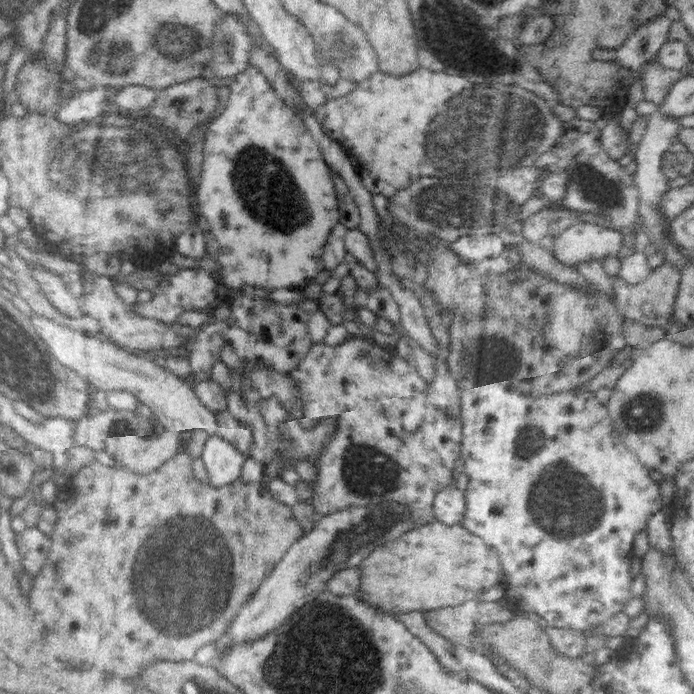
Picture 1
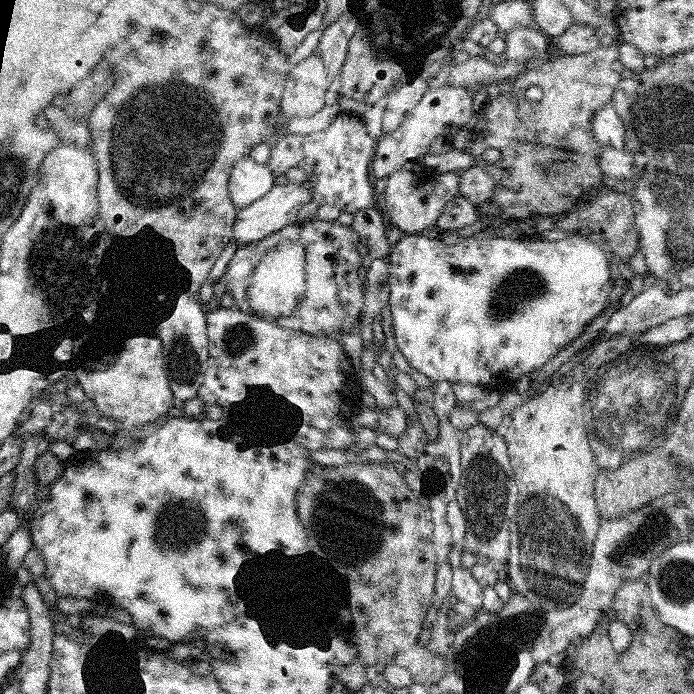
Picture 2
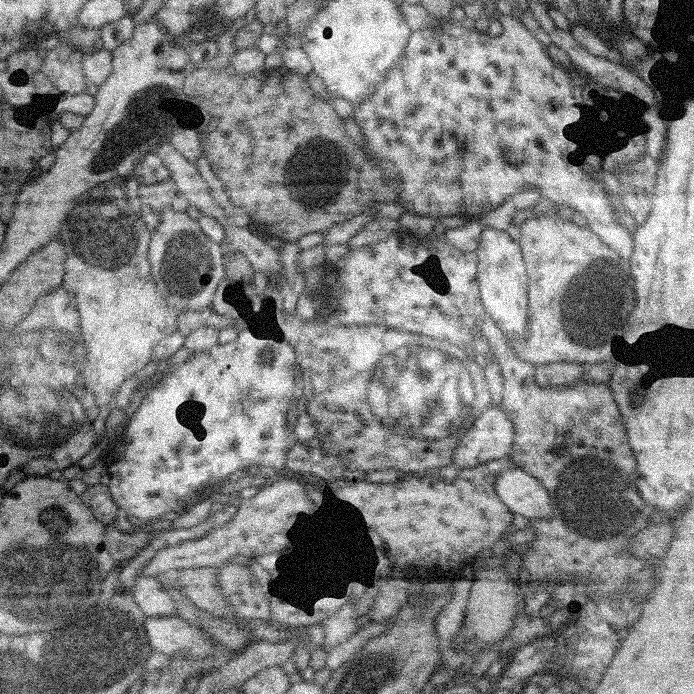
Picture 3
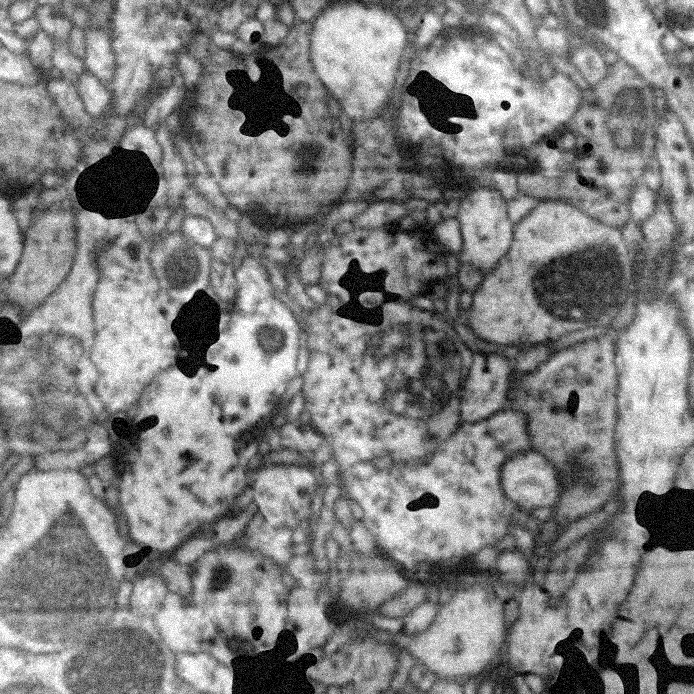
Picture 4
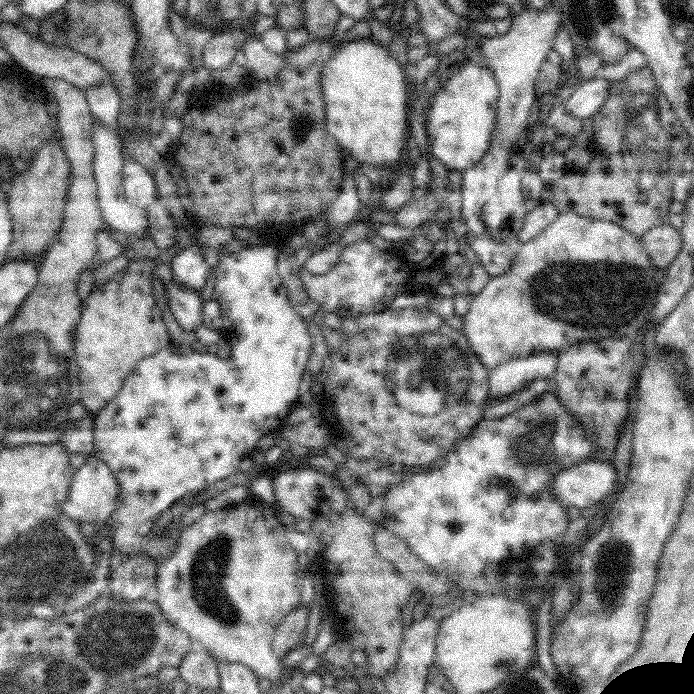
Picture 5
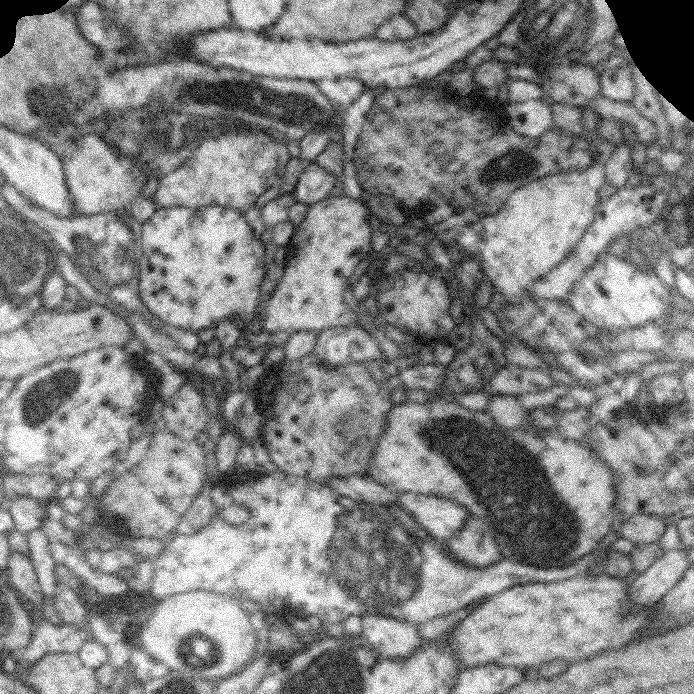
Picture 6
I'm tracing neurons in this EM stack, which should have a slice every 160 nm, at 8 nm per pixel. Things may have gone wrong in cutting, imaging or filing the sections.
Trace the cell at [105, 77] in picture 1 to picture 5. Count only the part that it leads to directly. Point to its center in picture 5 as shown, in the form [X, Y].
[34, 572]

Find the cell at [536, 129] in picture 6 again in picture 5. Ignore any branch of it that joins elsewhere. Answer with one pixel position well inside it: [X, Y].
[263, 65]

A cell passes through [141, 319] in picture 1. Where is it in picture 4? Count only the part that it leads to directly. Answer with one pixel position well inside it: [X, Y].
[312, 619]

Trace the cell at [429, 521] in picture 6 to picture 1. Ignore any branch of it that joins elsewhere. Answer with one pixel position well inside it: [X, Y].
[177, 410]

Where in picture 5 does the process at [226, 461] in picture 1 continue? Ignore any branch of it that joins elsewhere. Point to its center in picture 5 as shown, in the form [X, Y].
[586, 485]

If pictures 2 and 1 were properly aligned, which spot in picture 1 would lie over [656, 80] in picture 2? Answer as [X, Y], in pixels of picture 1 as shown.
[17, 74]

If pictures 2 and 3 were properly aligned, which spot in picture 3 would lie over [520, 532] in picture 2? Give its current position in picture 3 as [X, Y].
[139, 231]

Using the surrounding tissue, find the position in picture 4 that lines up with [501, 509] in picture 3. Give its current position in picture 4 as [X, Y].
[486, 493]

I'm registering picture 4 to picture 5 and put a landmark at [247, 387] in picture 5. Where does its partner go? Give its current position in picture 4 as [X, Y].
[247, 362]

